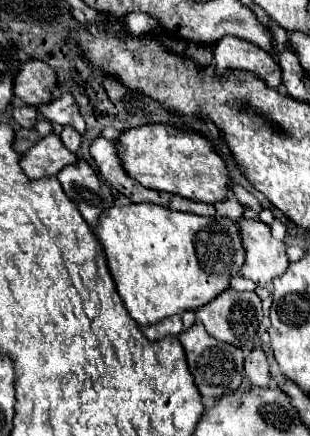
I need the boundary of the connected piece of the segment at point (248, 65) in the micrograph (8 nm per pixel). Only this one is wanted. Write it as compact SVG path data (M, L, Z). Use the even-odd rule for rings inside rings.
M223 36L215 44L215 72L223 74L235 68L255 72L271 88L279 88L281 84L281 66L269 52L243 38Z

